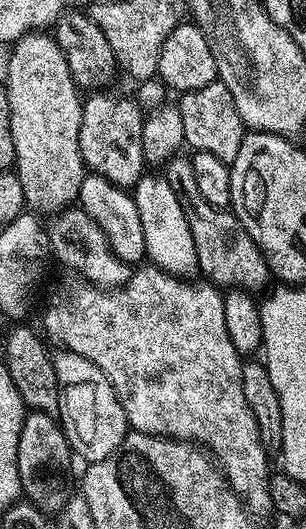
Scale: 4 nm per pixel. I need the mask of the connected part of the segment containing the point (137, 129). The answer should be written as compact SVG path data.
M92 91L83 98L82 131L78 137L82 159L91 172L131 190L145 176L146 162L142 151L142 127L146 116L135 96L119 97L109 91Z

